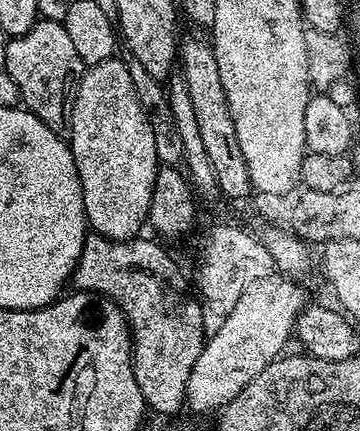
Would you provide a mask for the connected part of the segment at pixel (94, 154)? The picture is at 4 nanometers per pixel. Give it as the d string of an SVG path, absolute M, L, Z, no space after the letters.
M120 59L93 64L81 78L72 107L70 147L82 186L87 227L108 240L137 239L148 218L156 171L162 165L154 150L154 130L142 114L130 70Z

